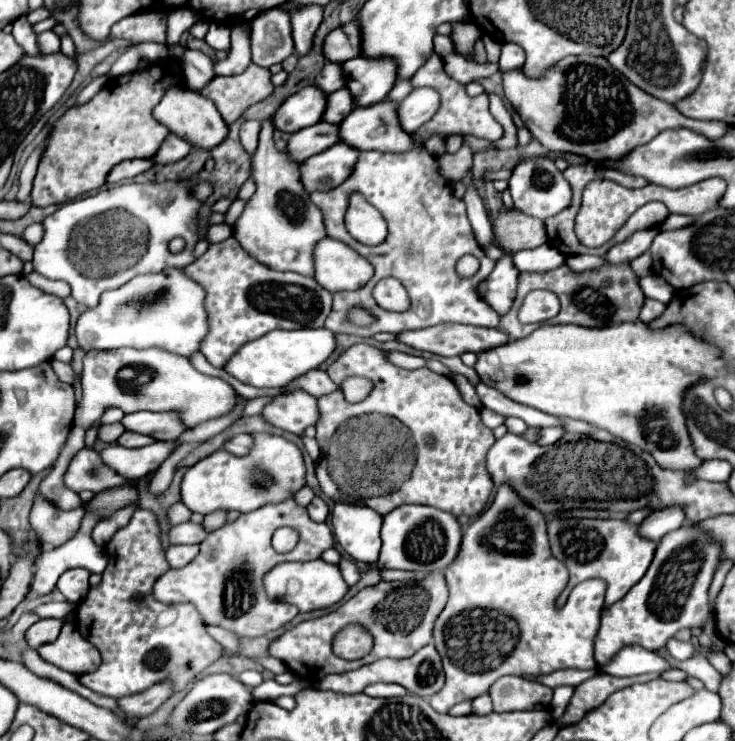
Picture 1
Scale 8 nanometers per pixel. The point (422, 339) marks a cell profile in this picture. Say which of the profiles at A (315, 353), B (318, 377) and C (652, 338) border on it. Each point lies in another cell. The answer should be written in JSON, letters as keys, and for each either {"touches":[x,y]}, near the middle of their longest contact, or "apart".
{"A":"apart","B":"apart","C":{"touches":[493,347]}}

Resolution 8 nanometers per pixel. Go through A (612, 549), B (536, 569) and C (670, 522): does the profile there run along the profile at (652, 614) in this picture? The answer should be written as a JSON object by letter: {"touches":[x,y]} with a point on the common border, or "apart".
{"A":{"touches":[638,581]},"B":{"touches":[595,636]},"C":{"touches":[672,531]}}

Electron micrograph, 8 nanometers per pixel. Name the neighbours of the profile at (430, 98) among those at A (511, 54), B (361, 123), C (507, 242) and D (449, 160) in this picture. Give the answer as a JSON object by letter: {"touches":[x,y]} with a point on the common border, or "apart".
{"A":"apart","B":{"touches":[400,123]},"C":"apart","D":"apart"}

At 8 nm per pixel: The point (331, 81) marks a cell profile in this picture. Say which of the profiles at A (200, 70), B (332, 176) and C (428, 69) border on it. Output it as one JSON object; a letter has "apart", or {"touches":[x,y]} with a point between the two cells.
{"A":"apart","B":"apart","C":"apart"}

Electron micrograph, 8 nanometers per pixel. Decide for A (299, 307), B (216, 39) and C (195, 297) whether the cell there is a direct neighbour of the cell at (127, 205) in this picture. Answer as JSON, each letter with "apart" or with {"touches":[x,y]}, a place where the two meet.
{"A":{"touches":[190,263]},"B":"apart","C":{"touches":[132,279]}}

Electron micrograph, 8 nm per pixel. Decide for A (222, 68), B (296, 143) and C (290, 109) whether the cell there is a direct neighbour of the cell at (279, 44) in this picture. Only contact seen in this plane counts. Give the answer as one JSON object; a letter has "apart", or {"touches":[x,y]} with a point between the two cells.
{"A":{"touches":[250,44]},"B":"apart","C":"apart"}

